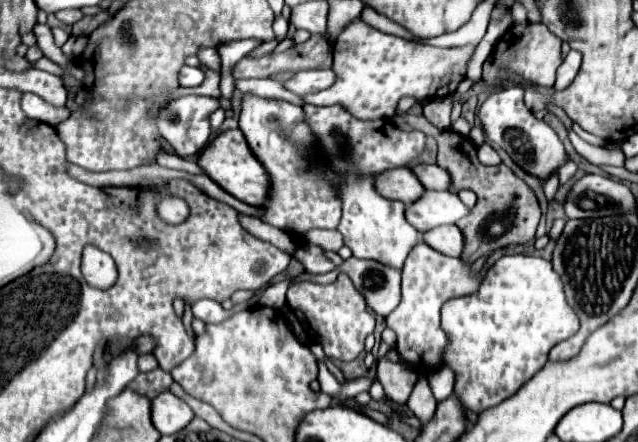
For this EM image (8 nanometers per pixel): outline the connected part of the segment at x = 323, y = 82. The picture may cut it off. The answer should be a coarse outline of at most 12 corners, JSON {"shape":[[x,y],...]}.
{"shape":[[303,70],[283,86],[297,96],[335,84],[333,70]]}

